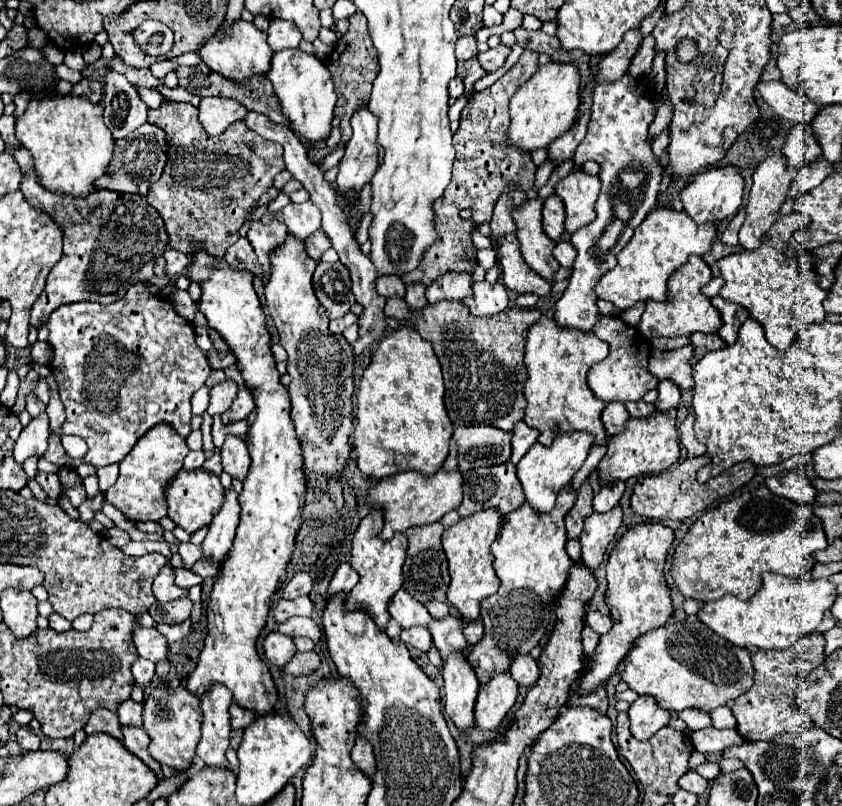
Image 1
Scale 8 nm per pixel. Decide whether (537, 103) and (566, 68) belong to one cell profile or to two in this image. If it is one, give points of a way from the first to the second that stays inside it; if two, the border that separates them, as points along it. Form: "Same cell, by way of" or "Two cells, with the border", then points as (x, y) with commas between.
Same cell, by way of (541, 99), (566, 83)

